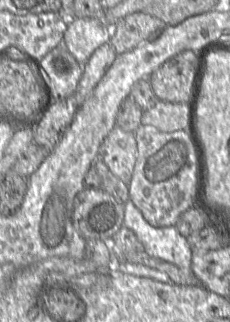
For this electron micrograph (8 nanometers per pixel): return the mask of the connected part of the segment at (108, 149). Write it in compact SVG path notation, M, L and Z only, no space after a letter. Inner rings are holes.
M116 125L103 141L98 158L104 161L116 177L128 185L137 159L135 132L125 131Z

